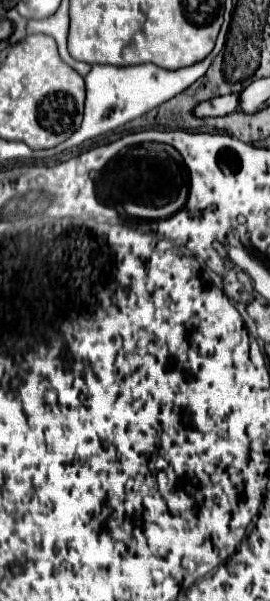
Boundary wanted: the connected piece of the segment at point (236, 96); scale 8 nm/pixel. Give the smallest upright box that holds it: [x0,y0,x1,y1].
[194,93,240,117]

